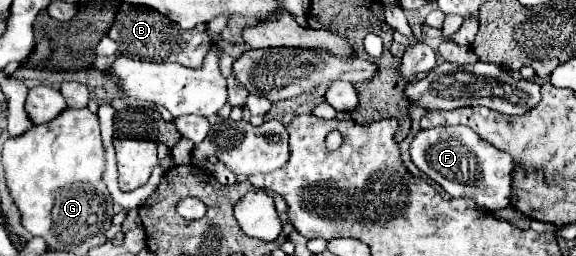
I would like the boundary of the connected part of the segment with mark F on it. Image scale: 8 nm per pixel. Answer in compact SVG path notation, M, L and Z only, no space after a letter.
M451 126L451 128L429 128L419 130L411 142L411 160L413 164L431 180L435 180L447 194L453 198L473 198L479 206L489 208L491 212L507 208L511 198L511 172L513 158L487 140L477 136L471 128Z

